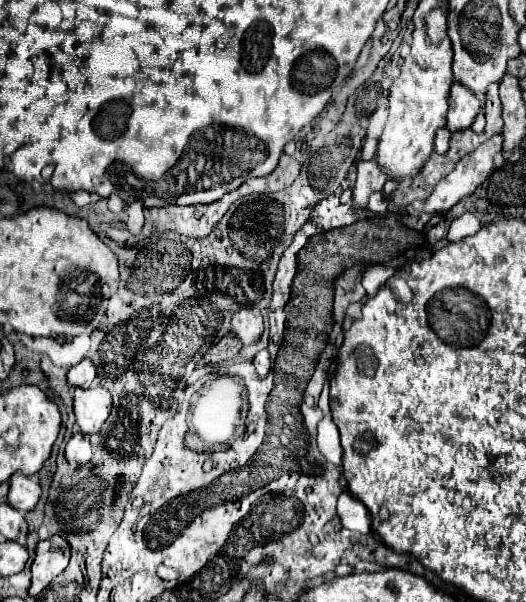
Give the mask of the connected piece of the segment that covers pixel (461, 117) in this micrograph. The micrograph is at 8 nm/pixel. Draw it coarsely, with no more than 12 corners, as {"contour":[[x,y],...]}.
{"contour":[[464,87],[450,89],[446,129],[470,129],[478,99]]}

